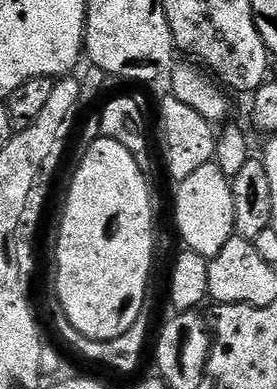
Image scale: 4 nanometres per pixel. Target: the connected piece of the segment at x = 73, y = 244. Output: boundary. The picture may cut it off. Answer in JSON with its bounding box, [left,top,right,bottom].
[54,136,154,341]

